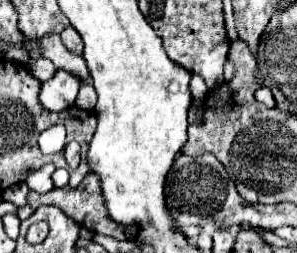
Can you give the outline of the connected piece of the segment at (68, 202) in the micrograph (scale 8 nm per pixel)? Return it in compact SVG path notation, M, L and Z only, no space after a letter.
M88 174L78 188L66 186L66 190L52 190L48 194L28 192L28 204L34 210L44 204L58 206L64 214L92 232L104 234L108 224L114 224L110 216L106 216L106 204L102 204L102 188L98 184L98 176L94 174Z

